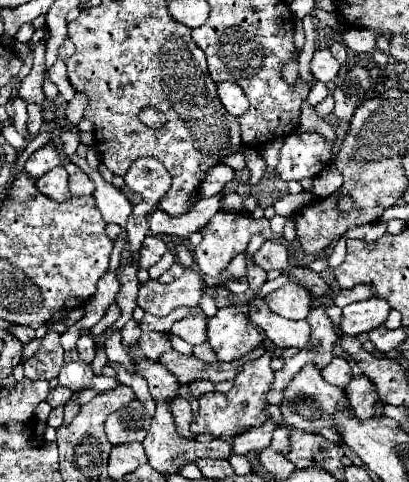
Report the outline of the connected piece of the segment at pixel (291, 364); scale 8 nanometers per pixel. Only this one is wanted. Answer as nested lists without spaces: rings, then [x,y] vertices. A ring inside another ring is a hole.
[[[317,306],[309,312],[307,322],[311,326],[311,338],[309,338],[309,346],[305,350],[301,350],[297,356],[285,360],[285,368],[275,372],[275,382],[273,382],[273,390],[269,392],[269,400],[275,404],[281,404],[283,400],[283,392],[289,386],[289,382],[293,380],[293,376],[305,366],[305,364],[315,364],[317,368],[325,368],[331,358],[333,358],[333,344],[337,340],[337,334],[333,332],[331,320],[325,314],[325,306]]]

